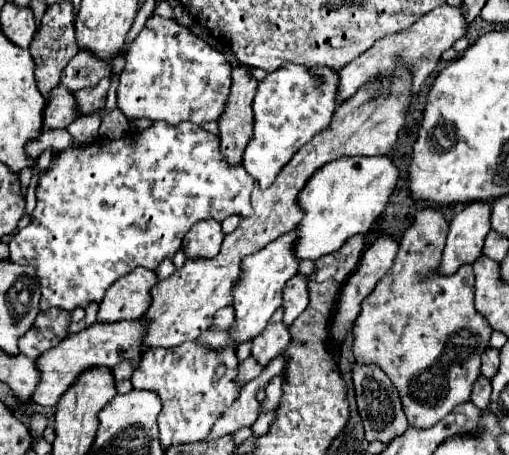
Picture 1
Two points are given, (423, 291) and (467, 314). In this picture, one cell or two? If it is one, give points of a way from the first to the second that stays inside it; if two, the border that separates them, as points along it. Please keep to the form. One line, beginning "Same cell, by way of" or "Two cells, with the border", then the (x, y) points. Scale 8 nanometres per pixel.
Same cell, by way of (441, 280), (465, 307)

